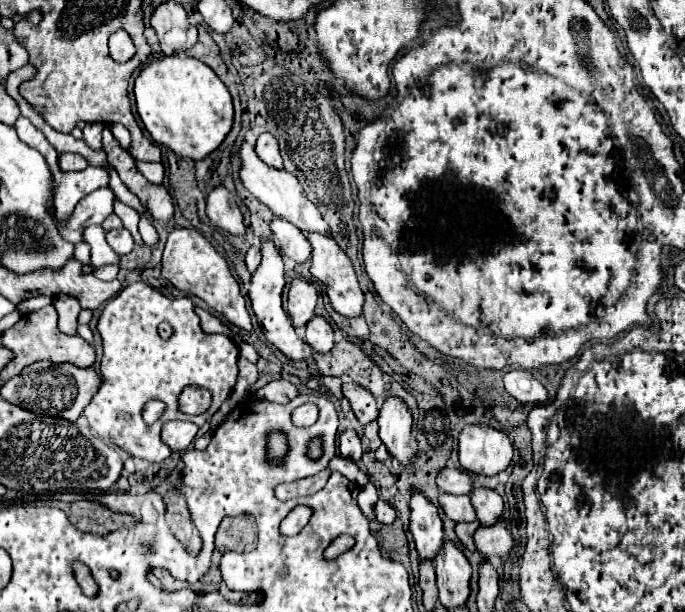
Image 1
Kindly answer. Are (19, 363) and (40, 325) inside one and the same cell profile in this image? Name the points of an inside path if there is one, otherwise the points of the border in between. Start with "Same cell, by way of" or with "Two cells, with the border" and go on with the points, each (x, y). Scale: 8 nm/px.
Same cell, by way of (37, 347)

